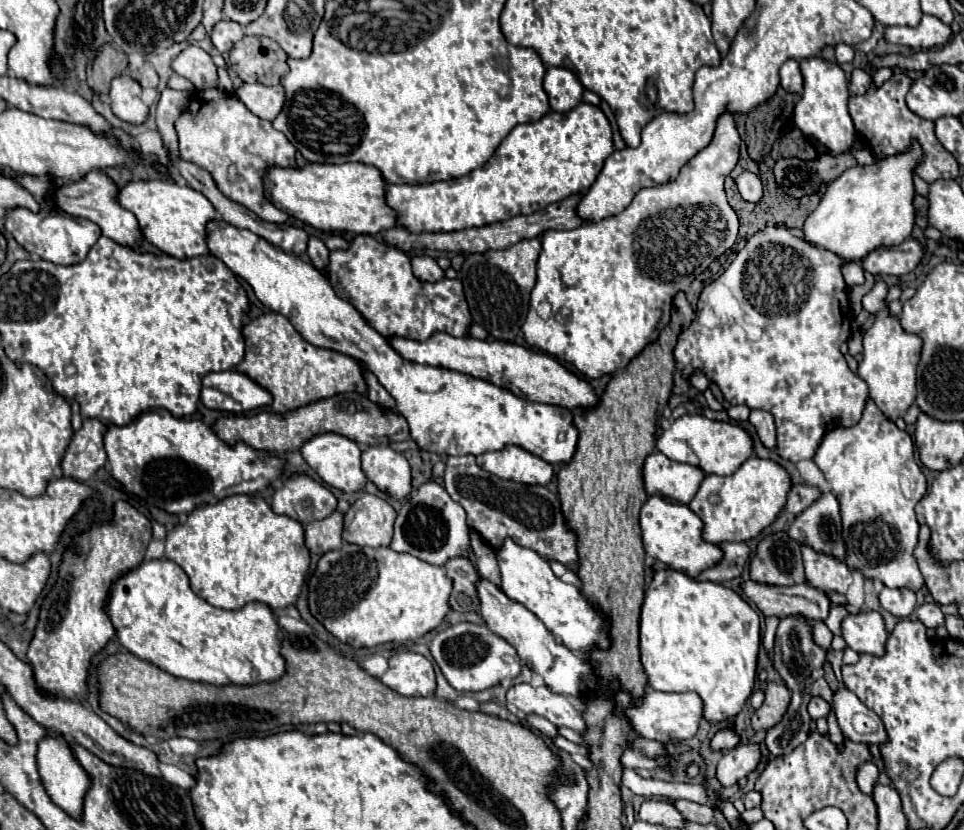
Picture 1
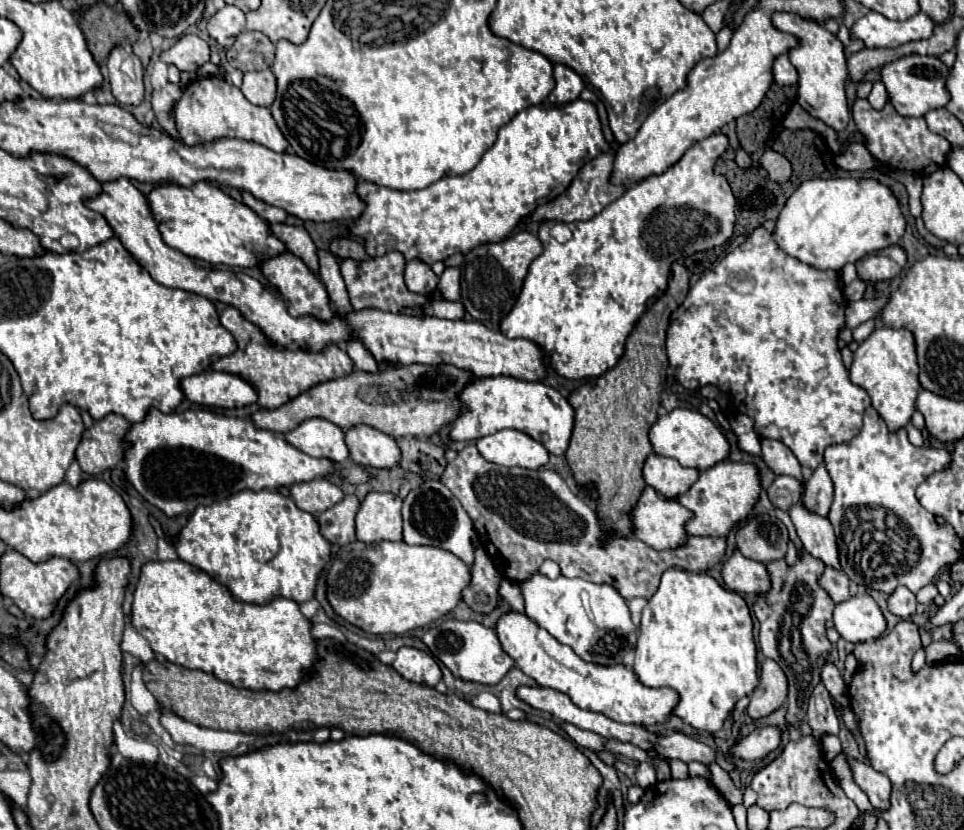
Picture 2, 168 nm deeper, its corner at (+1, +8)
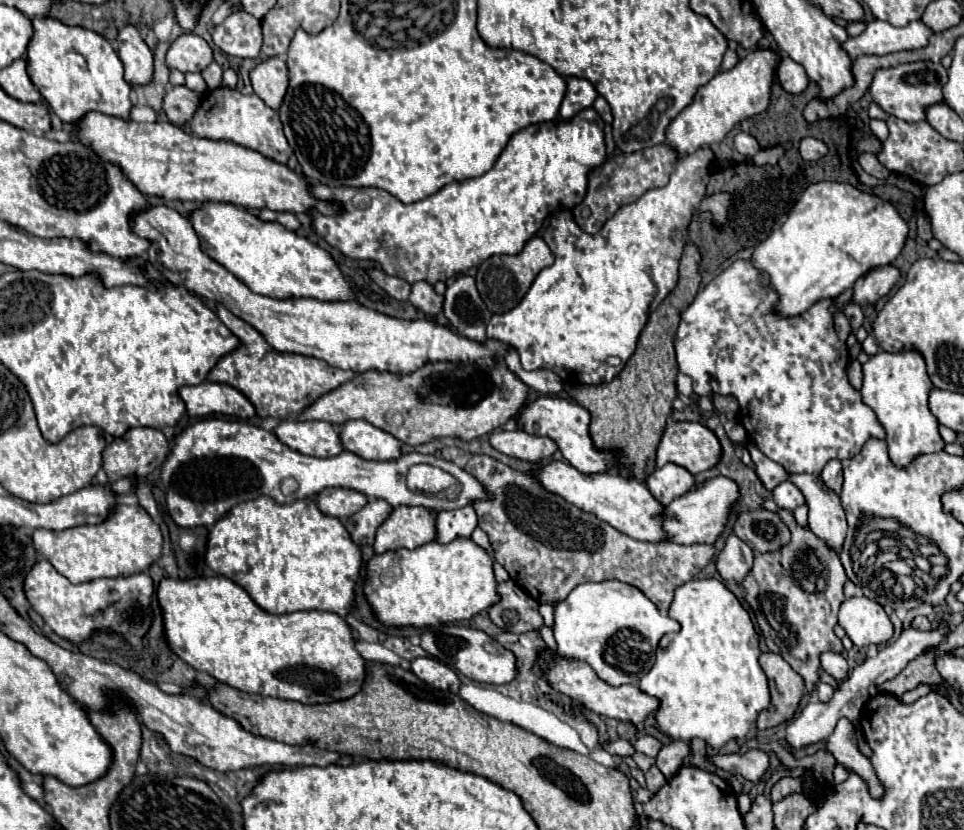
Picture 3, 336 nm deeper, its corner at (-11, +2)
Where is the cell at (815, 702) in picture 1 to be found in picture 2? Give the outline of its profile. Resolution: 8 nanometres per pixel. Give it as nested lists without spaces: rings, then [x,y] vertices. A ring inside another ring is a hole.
[[[820,683],[814,693],[812,693],[812,705],[808,709],[808,723],[812,727],[812,731],[820,737],[824,733],[834,733],[838,735],[840,729],[840,721],[836,717],[836,709],[832,705],[830,693],[826,691],[826,687]]]

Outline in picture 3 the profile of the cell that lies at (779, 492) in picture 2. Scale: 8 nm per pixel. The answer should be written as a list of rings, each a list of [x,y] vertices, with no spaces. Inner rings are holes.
[[[784,481],[782,485],[778,485],[772,491],[772,499],[778,507],[784,507],[784,509],[790,509],[790,511],[794,511],[796,507],[800,507],[804,503],[804,495],[790,481]]]

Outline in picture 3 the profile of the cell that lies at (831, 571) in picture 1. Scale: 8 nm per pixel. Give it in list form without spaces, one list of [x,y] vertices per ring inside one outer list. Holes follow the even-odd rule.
[[[790,475],[790,481],[802,491],[810,507],[808,525],[810,529],[830,541],[830,547],[840,551],[846,537],[846,515],[840,505],[838,493],[828,489],[820,475]]]

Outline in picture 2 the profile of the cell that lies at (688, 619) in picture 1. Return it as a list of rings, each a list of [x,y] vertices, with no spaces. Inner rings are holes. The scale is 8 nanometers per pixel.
[[[666,569],[656,593],[648,599],[642,611],[634,673],[648,687],[676,689],[682,697],[682,703],[674,709],[674,715],[682,717],[698,731],[716,733],[738,699],[752,693],[758,685],[754,625],[746,601],[738,593],[724,589],[714,577],[706,573]]]

